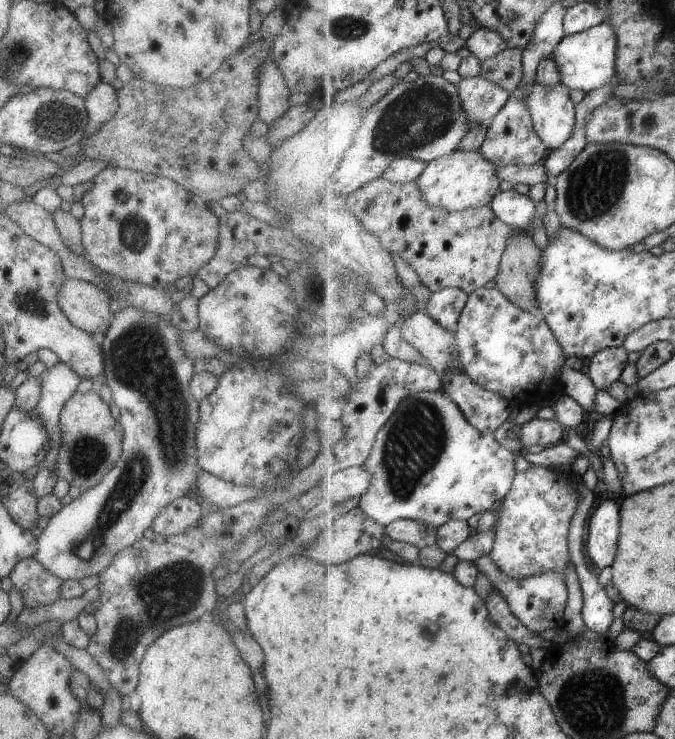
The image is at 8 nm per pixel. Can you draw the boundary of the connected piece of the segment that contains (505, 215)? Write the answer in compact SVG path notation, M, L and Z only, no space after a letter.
M514 188L498 193L490 205L509 225L525 229L535 223L537 202Z

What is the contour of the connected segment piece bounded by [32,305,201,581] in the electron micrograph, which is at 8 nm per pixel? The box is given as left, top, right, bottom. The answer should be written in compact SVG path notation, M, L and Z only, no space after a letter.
M124 306L114 314L101 347L105 356L104 382L113 392L113 402L121 412L118 419L124 431L123 451L112 470L96 486L81 491L80 496L50 517L49 524L37 538L38 550L32 558L63 581L104 572L117 552L144 538L144 532L152 528L159 511L176 498L192 494L190 488L201 471L196 444L199 402L191 391L194 362L184 350L181 333L171 320L137 306Z

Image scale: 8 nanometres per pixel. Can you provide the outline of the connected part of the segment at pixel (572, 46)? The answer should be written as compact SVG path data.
M602 23L581 33L566 35L555 50L563 84L570 90L586 93L598 90L612 82L617 75L619 36L610 23Z

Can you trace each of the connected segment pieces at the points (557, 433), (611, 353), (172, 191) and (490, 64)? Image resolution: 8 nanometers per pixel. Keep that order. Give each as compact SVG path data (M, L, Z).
M536 417L523 426L521 437L525 450L536 444L547 449L564 442L568 436L567 430L568 428L556 419L545 420Z
M610 347L591 358L589 375L601 389L608 390L623 377L630 364L630 351L624 347Z
M110 165L93 180L94 187L80 200L85 206L80 222L86 256L102 273L164 289L167 284L175 284L180 277L195 276L199 268L216 254L219 218L198 195L184 190L174 179Z
M508 47L483 61L481 76L515 93L525 77L524 49Z

